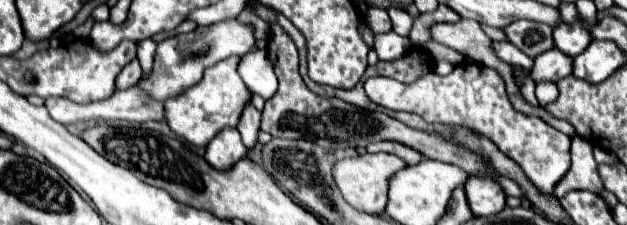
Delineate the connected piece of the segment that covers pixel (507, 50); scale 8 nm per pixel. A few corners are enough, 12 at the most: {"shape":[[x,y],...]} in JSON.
{"shape":[[493,41],[491,49],[501,61],[533,67],[531,57],[523,55],[509,41]]}

